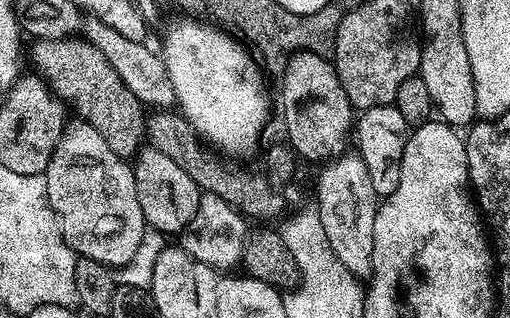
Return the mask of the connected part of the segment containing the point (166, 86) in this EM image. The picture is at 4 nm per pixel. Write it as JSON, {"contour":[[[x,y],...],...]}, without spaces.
{"contour":[[[88,18],[84,22],[84,40],[91,42],[107,59],[109,65],[119,75],[120,81],[143,106],[157,111],[170,110],[176,104],[174,85],[170,81],[164,58],[149,49],[146,42],[129,40],[107,26],[97,18]]]}

